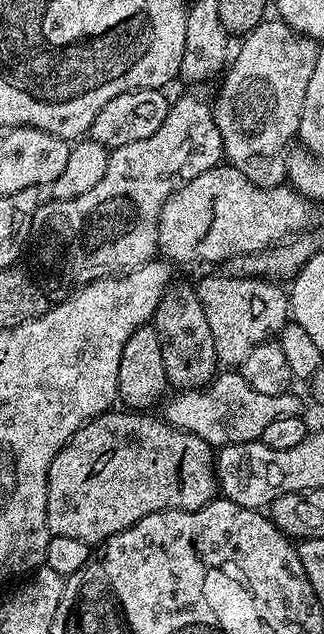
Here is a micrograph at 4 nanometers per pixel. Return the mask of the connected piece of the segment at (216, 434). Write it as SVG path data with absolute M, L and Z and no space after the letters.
M223 370L205 388L180 391L171 401L168 399L167 423L184 432L192 432L206 444L249 444L258 441L265 434L269 422L277 422L282 416L298 416L304 410L303 404L288 390L281 394L260 394L235 370Z

